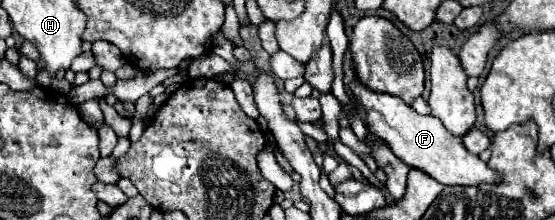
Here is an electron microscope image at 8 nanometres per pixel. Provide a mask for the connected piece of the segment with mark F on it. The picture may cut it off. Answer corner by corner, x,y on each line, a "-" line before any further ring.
346,55
344,71
346,71
346,77
344,77
346,87
352,89
352,93
356,95
356,99
360,101
360,105
364,105
364,109
368,113
366,127
374,135
378,135
380,139
388,141
394,155
400,157
406,165
428,173
430,177
434,177
442,185
474,185
474,187
480,187
482,183
490,183
490,185
500,183
500,173
490,169
478,155
468,153
468,149
464,149
462,139
452,137
452,133
448,133
444,129
440,119
436,119
432,115
418,115
412,107
404,105
404,101
400,101
398,97
392,97
386,93
374,93
370,89
366,89
364,85
360,85
354,77
354,67
352,67
350,55

